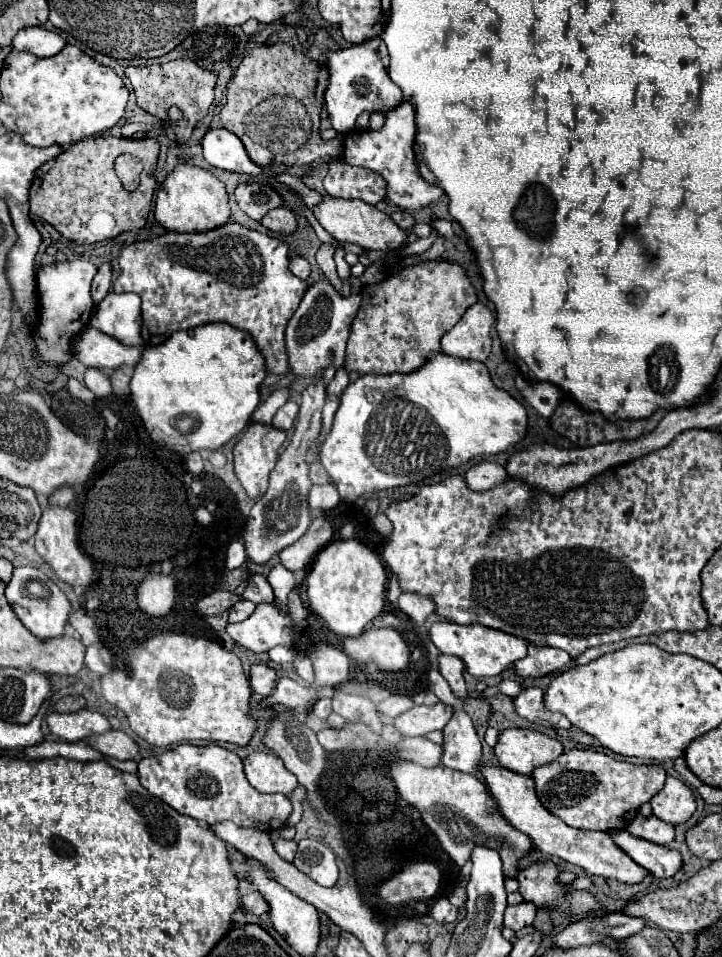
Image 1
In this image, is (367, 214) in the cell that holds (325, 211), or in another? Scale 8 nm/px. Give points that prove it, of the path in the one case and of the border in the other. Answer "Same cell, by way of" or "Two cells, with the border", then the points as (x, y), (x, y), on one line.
Same cell, by way of (358, 204)

